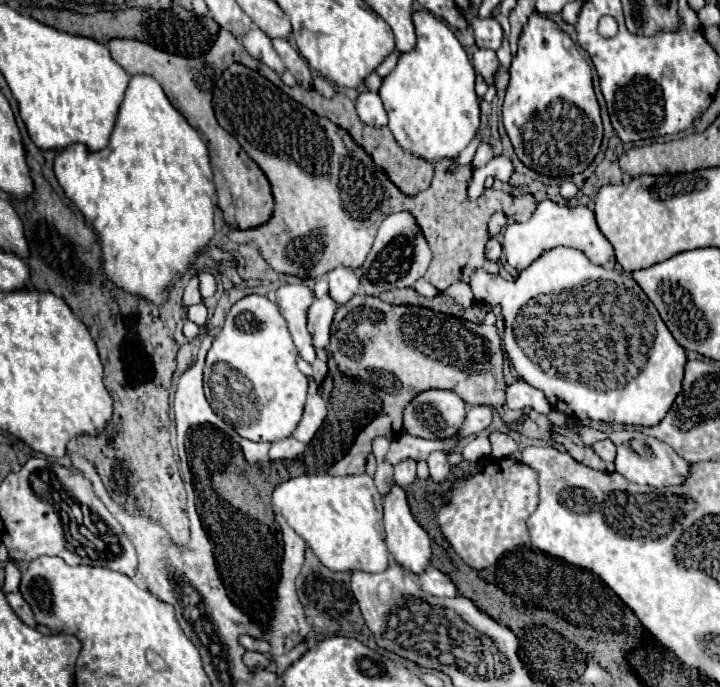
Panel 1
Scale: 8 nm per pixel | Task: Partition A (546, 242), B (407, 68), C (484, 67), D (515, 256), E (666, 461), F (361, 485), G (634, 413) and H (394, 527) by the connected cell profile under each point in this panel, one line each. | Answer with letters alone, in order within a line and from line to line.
A D
B
C
E
F
G
H

